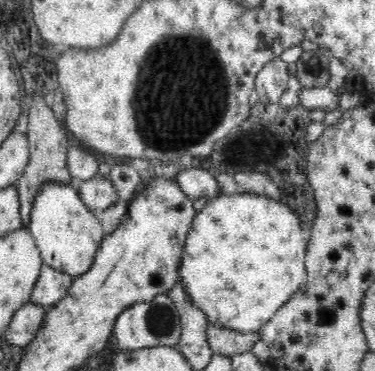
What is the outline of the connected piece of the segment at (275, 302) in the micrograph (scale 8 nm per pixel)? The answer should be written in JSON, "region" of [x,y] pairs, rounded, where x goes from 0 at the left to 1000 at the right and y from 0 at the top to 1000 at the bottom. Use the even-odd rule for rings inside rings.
{"region":[[[648,515],[581,526],[552,544],[541,566],[523,571],[485,663],[472,736],[475,760],[507,814],[544,841],[552,873],[581,873],[629,895],[688,895],[811,765],[813,666],[800,598],[755,539],[733,542],[712,526]]]}

